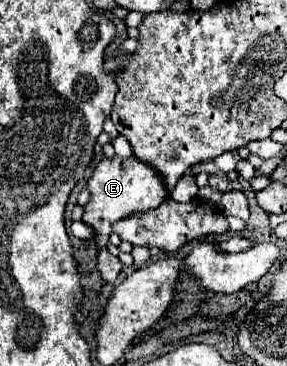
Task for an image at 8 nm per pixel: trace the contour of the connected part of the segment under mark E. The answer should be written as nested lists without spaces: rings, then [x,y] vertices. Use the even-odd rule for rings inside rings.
[[[115,156],[111,160],[103,158],[95,166],[95,170],[87,182],[87,188],[91,192],[91,200],[85,206],[83,222],[87,226],[91,226],[95,232],[95,236],[91,238],[91,244],[97,250],[107,246],[109,236],[113,232],[111,228],[115,222],[129,218],[129,216],[135,216],[139,212],[153,210],[161,202],[165,202],[165,198],[167,198],[167,190],[163,188],[163,180],[159,180],[159,176],[155,176],[155,172],[151,172],[151,168],[147,168],[145,164],[139,164],[139,160],[135,160],[133,156],[131,158]]]

